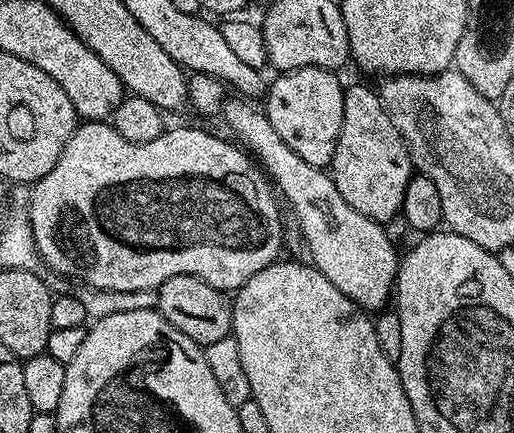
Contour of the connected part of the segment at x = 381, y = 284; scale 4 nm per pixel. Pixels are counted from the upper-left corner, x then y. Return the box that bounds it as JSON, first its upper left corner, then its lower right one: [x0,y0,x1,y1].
[222,101,400,311]

